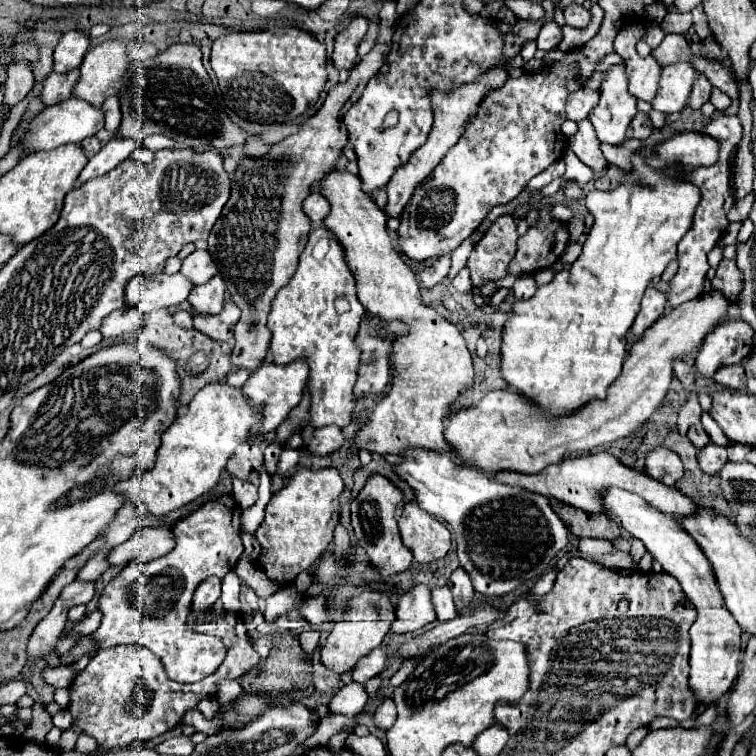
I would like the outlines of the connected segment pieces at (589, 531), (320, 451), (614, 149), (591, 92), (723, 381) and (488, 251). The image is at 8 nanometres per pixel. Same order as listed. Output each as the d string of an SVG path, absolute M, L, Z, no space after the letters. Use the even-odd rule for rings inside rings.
M550 499L550 505L574 537L592 537L592 539L614 541L620 535L618 523L608 519L606 515L588 515L556 499Z
M328 425L328 427L322 427L322 429L314 429L312 439L306 447L312 455L328 457L328 455L336 453L344 443L346 443L346 437L344 437L342 429Z
M626 139L621 146L614 146L606 143L601 144L601 150L607 162L616 166L621 172L621 180L631 170L631 155L641 148L641 141L637 139Z
M592 73L592 77L574 93L568 95L566 103L566 117L572 121L580 121L588 117L588 111L596 105L596 87L600 85L600 79L604 79L604 73Z
M732 365L732 367L720 367L714 375L714 381L720 383L726 389L740 389L746 391L746 375L742 365Z
M498 217L468 259L474 287L480 287L482 281L496 281L508 275L506 267L516 253L516 241L518 233L514 217Z

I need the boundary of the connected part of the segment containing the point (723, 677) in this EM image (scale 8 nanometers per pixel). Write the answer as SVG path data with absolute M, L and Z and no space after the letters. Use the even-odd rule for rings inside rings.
M608 487L602 493L604 511L616 519L632 537L640 539L644 547L652 553L652 557L662 565L662 569L678 579L686 599L696 609L696 621L690 627L692 637L692 651L690 651L690 681L688 687L694 693L698 705L710 707L714 705L724 693L730 691L734 679L740 673L740 625L732 617L732 613L724 607L722 595L716 587L716 579L712 575L712 565L708 563L706 555L700 551L700 545L674 521L674 517L658 511L656 507L648 505L640 495Z

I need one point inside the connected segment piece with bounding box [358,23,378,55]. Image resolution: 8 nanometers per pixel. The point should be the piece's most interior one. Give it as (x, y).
(367, 43)

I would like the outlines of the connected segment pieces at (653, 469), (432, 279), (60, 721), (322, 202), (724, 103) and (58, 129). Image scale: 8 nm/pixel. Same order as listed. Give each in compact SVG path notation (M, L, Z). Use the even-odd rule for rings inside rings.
M656 447L654 451L648 453L644 461L644 473L672 487L682 477L682 461L674 451L666 447Z
M450 253L432 261L432 263L428 263L428 267L420 271L418 283L420 283L422 289L430 291L434 285L438 285L448 275L448 271L450 271Z
M62 709L60 713L56 713L54 717L52 717L52 723L54 723L54 727L58 727L58 729L68 729L68 727L72 727L72 715L68 715L68 711L66 709Z
M310 193L310 195L304 199L302 209L304 209L304 213L306 213L306 215L308 215L308 219L310 219L312 231L314 231L314 229L318 229L318 227L322 225L324 217L326 217L326 215L328 215L328 211L330 211L328 201L326 201L320 193Z
M713 87L710 96L710 102L716 107L717 110L727 109L732 104L732 99L724 92Z
M76 97L66 99L64 103L46 107L40 115L36 115L30 123L30 127L22 133L20 141L24 143L22 155L34 153L34 151L44 151L44 149L56 149L66 143L80 143L86 137L92 137L98 129L104 127L104 113L102 109L90 107L90 103L80 101Z

